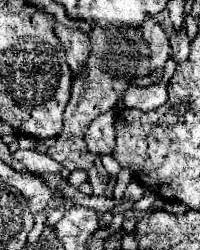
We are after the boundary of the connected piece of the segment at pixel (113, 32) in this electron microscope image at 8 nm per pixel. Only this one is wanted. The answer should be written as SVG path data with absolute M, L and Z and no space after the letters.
M92 25L90 45L92 45L92 51L86 59L86 65L78 71L78 75L74 77L74 83L72 83L72 95L70 95L68 107L64 111L64 115L66 115L64 117L64 131L56 137L56 143L52 147L48 147L48 155L70 171L84 169L90 175L92 193L104 195L108 181L110 181L110 175L104 169L100 155L88 151L86 141L84 141L84 133L98 115L116 107L122 93L128 87L136 85L134 83L136 77L148 75L148 71L150 71L150 45L142 35L142 27L126 27L126 25L122 25L122 27Z

